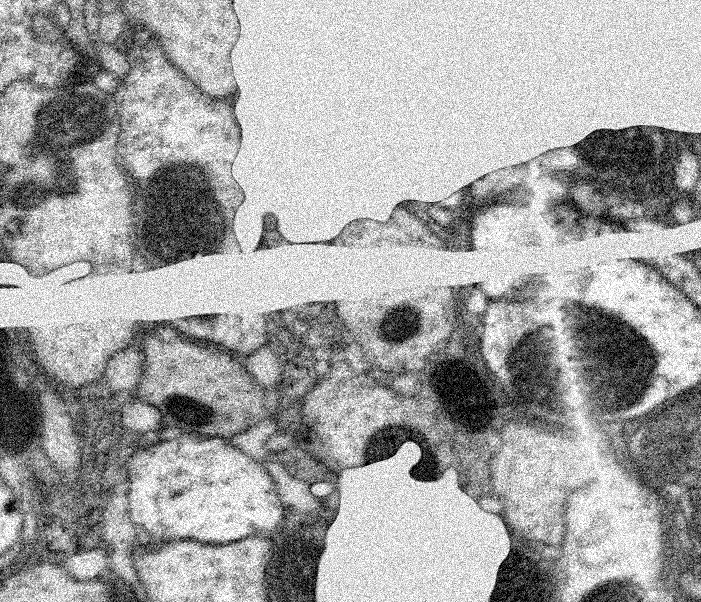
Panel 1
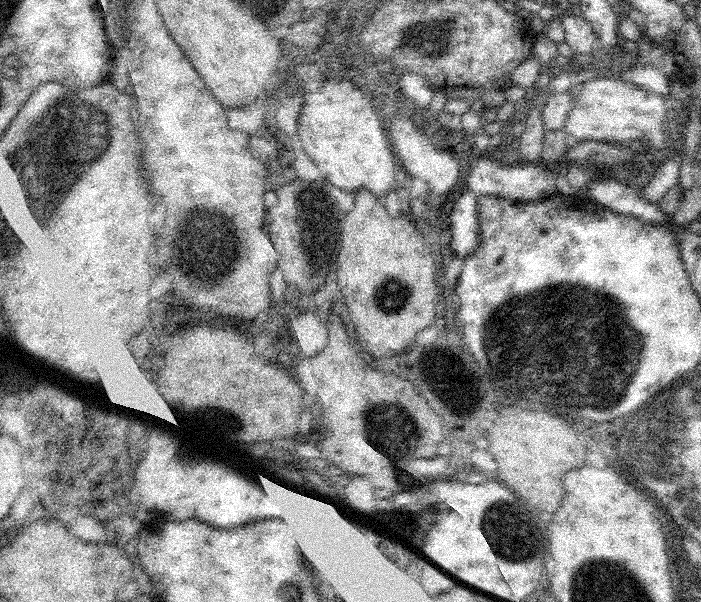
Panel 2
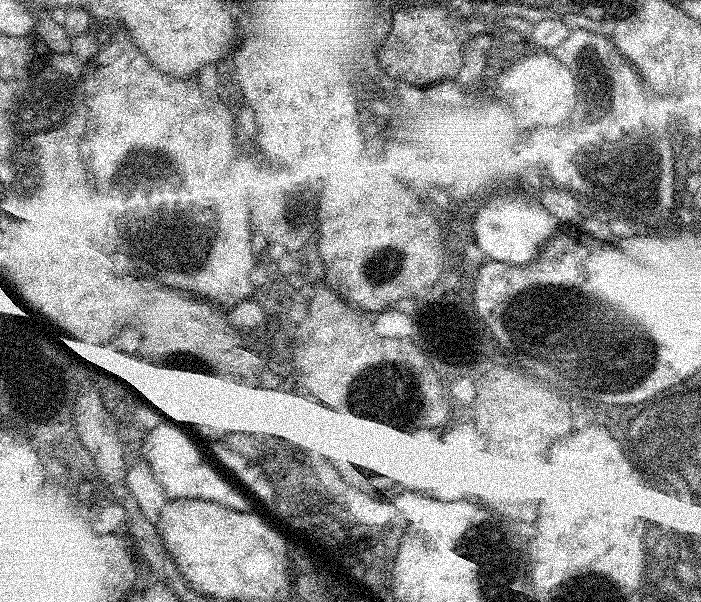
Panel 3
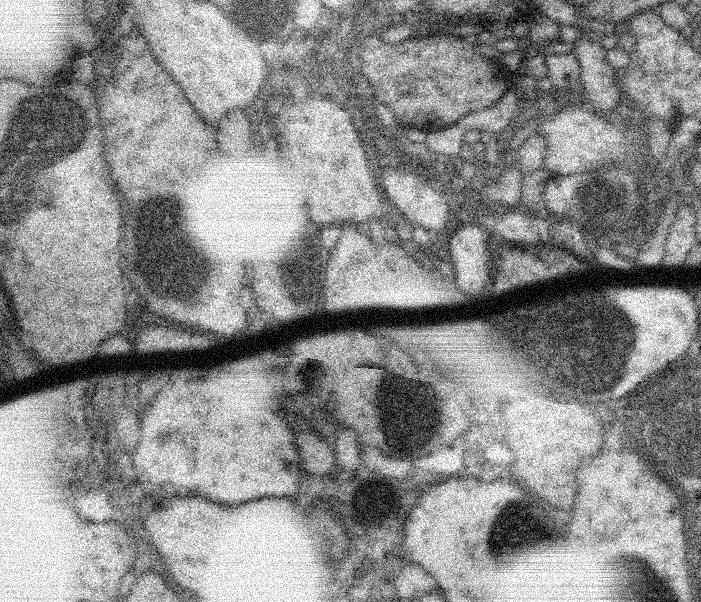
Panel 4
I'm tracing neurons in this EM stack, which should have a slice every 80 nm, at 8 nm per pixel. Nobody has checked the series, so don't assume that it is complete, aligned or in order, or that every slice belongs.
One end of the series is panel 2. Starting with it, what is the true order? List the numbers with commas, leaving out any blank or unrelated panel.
2, 4, 1, 3

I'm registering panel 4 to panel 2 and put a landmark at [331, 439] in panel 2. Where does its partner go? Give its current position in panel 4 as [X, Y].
[331, 385]

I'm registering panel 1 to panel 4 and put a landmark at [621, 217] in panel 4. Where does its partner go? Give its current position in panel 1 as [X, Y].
[626, 161]

